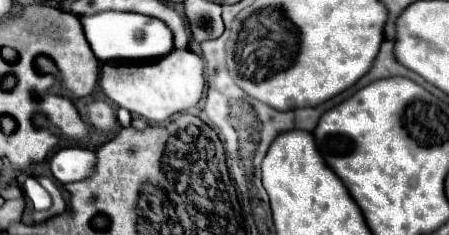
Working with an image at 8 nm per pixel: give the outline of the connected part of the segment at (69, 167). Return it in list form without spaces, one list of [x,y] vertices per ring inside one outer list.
[[[62,148],[50,160],[50,170],[54,178],[62,184],[78,182],[88,178],[94,166],[94,152],[86,148]]]

